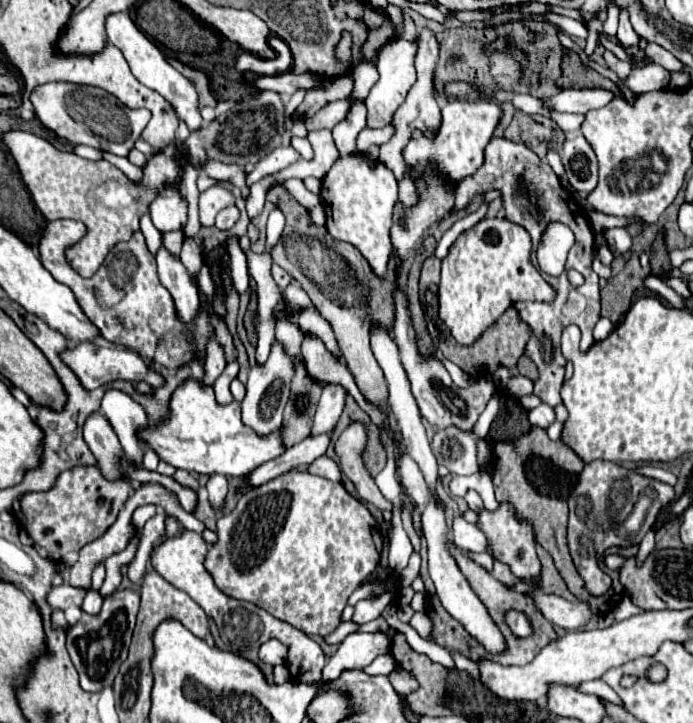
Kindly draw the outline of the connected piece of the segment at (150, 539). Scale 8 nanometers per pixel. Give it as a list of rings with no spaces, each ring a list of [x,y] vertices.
[[[159,508],[159,512],[151,520],[147,520],[147,524],[143,526],[137,556],[133,560],[133,572],[129,572],[131,582],[139,582],[143,578],[143,572],[149,562],[149,554],[151,554],[153,546],[159,542],[159,538],[165,534],[165,518],[167,518],[167,514]]]

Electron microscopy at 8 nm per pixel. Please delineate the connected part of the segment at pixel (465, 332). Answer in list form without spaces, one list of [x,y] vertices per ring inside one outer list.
[[[503,216],[483,218],[455,240],[441,262],[439,316],[459,344],[471,346],[477,342],[477,338],[519,300],[553,302],[557,292],[543,280],[541,272],[531,266],[529,252],[529,232]]]

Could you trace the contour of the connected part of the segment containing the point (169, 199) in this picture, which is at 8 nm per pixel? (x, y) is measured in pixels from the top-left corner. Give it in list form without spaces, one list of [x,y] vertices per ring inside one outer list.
[[[163,190],[151,204],[151,220],[161,232],[183,230],[187,224],[187,198],[181,190]]]

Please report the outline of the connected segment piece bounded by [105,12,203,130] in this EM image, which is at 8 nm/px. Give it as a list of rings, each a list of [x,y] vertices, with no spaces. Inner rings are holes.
[[[125,12],[109,14],[107,20],[105,20],[105,28],[107,28],[107,42],[113,44],[113,46],[117,46],[123,52],[125,60],[129,62],[129,68],[131,68],[133,76],[141,84],[145,84],[145,86],[157,90],[161,96],[165,96],[171,102],[177,118],[181,118],[181,120],[187,122],[189,130],[201,128],[203,126],[203,120],[201,120],[201,114],[199,114],[199,108],[197,108],[197,92],[195,92],[193,84],[185,76],[181,76],[167,62],[167,58],[163,56],[163,52],[133,24],[133,20]]]

